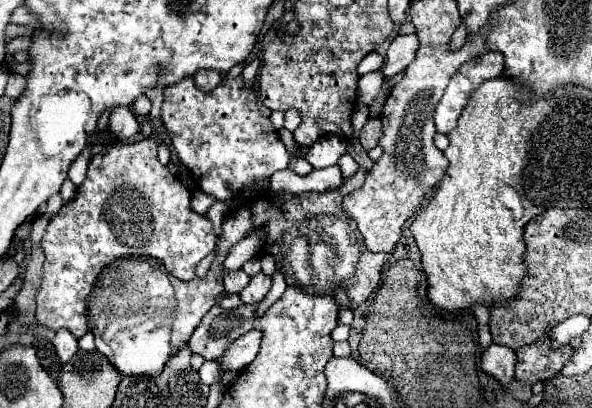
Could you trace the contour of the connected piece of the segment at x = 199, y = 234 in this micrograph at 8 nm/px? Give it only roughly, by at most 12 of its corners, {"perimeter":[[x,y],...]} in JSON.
{"perimeter":[[153,139],[95,155],[41,247],[37,319],[87,327],[97,275],[215,249]]}

